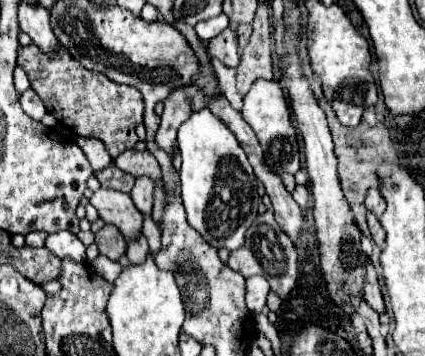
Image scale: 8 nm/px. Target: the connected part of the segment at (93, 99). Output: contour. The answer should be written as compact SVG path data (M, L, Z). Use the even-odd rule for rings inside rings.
M36 45L20 47L18 63L26 69L32 89L44 101L48 113L52 113L59 123L66 126L74 135L100 139L112 157L136 145L136 123L142 121L142 95L138 89L128 85L118 85L110 81L104 73L88 71L78 61L62 49L58 57L46 57Z

